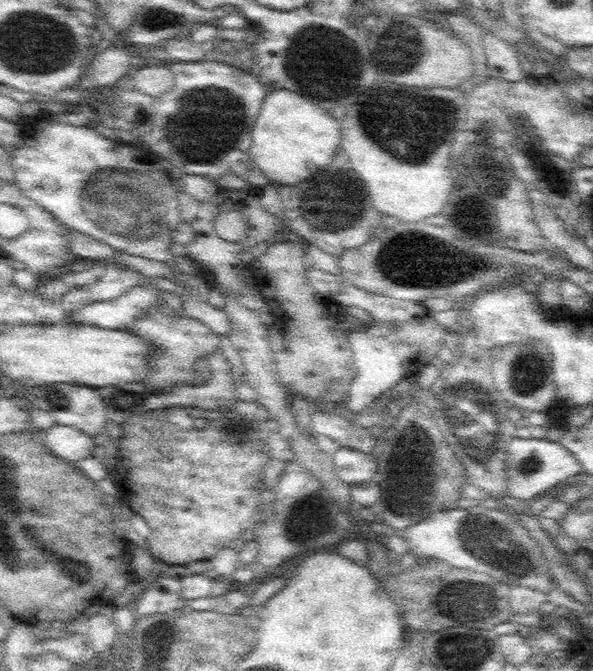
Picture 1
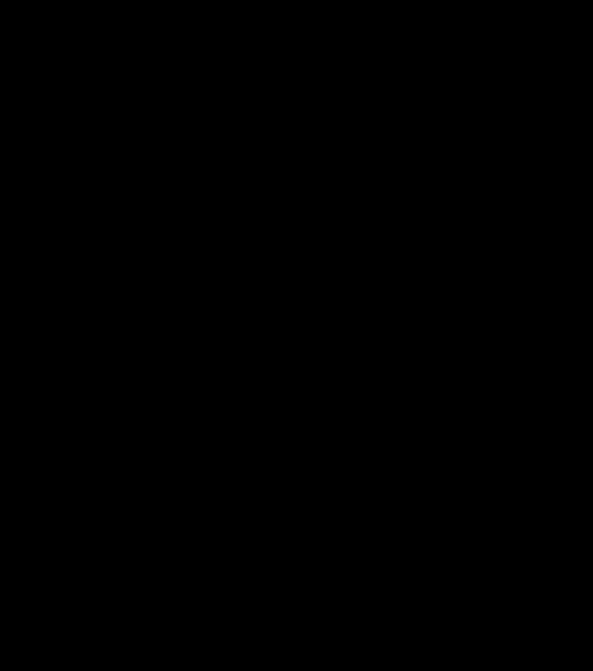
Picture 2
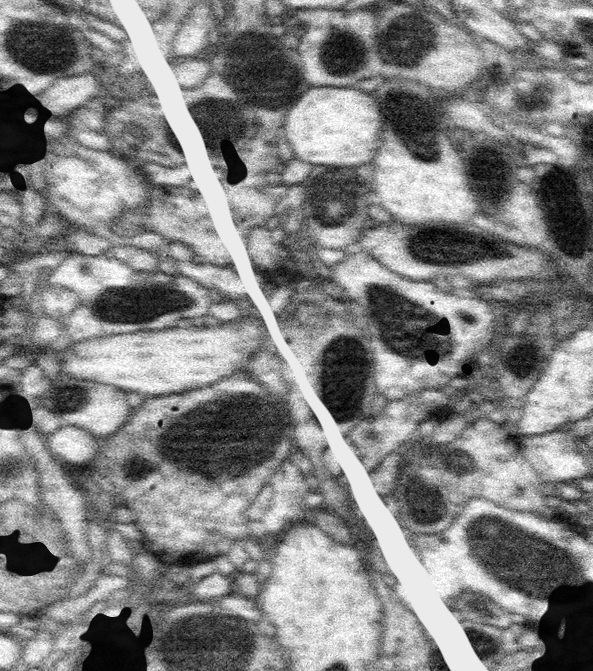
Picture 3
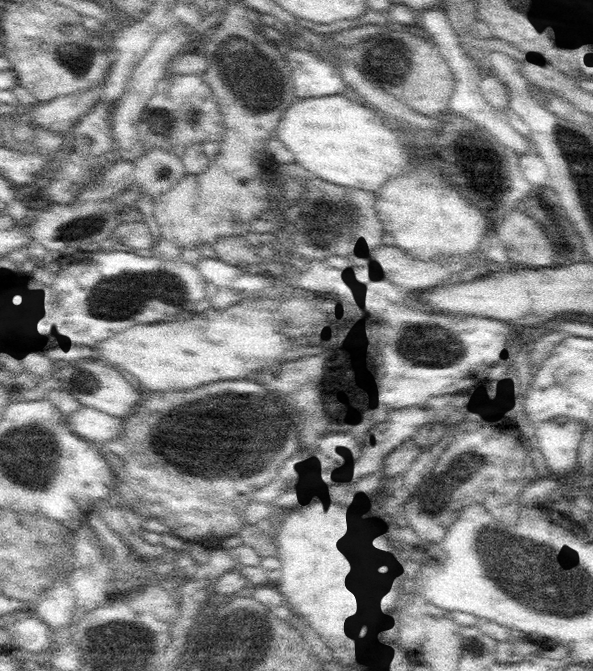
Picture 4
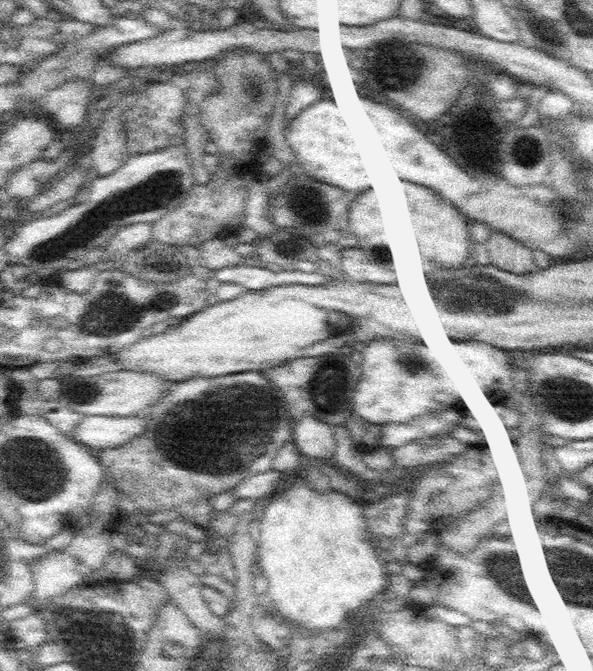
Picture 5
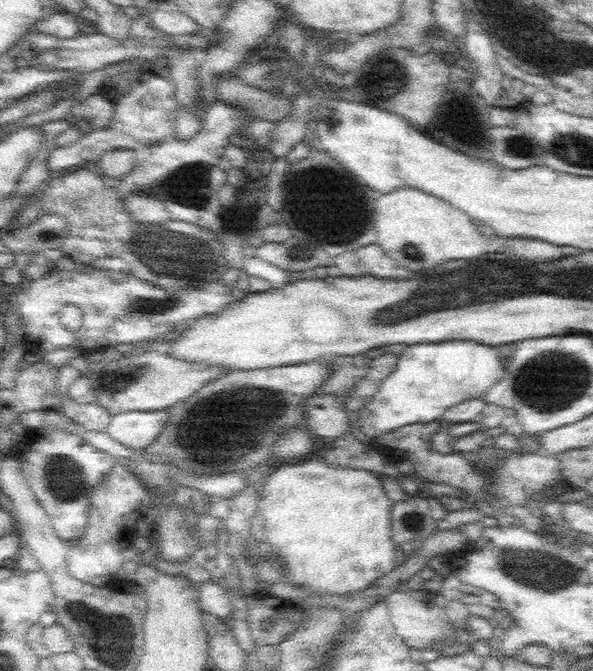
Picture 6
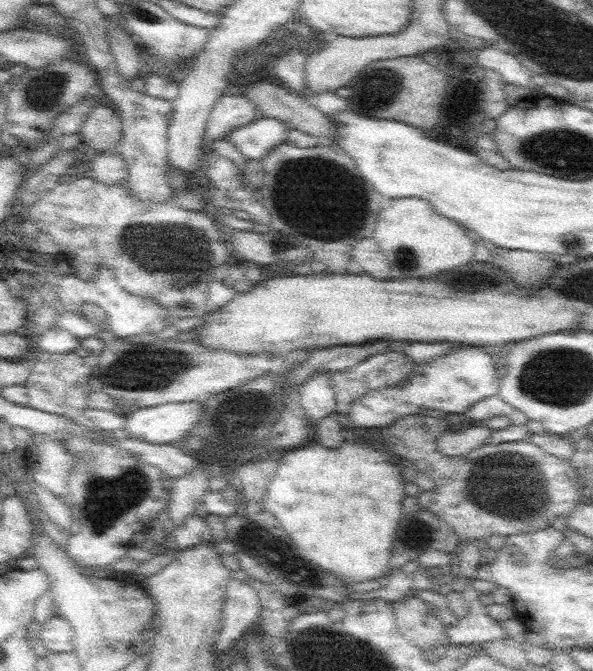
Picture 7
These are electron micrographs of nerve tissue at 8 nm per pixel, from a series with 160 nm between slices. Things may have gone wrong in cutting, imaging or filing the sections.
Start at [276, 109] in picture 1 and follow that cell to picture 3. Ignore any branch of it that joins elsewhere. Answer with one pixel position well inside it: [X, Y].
[341, 128]

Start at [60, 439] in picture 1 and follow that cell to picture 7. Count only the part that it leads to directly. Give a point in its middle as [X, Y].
[169, 423]

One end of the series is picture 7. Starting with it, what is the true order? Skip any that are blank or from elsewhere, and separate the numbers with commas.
7, 6, 5, 4, 3, 1

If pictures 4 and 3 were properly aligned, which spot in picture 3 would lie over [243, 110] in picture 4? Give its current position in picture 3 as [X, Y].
[260, 112]

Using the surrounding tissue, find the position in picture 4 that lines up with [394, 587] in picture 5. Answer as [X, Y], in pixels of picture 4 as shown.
[412, 581]

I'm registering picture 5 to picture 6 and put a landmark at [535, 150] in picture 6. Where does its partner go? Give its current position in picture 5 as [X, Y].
[538, 154]

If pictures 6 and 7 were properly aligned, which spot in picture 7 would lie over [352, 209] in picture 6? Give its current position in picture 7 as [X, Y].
[348, 205]

